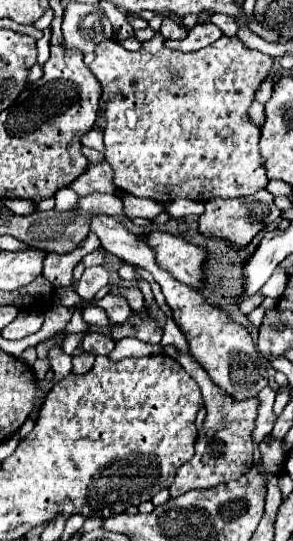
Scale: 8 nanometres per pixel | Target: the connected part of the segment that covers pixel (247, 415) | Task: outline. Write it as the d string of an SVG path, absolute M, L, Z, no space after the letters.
M182 353L182 357L178 357L178 361L186 369L186 373L190 373L190 377L194 377L194 381L200 385L208 415L204 419L202 429L198 431L196 453L194 453L192 461L178 469L176 479L170 485L172 497L178 497L196 487L216 487L224 481L238 479L252 469L252 431L254 431L256 405L258 405L256 399L236 401L226 391L218 389L218 385L210 379L210 375L188 355Z

